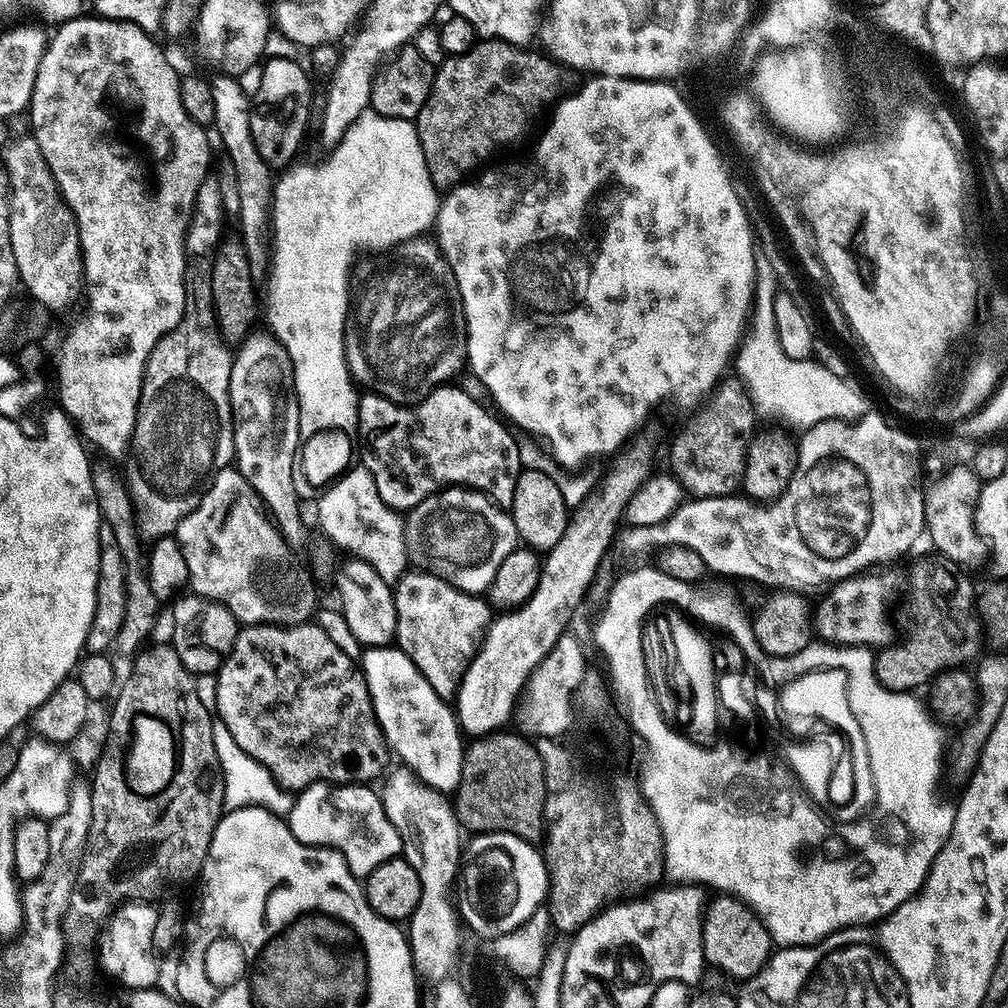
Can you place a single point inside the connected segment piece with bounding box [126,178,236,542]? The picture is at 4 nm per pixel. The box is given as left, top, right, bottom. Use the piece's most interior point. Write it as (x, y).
(182, 436)

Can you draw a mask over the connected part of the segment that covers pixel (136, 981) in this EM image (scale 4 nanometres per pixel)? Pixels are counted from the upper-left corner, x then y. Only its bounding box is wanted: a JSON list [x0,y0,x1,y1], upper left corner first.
[98,900,160,990]

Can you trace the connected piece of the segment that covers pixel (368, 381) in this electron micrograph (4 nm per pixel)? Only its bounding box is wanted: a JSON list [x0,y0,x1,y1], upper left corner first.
[344,238,468,406]

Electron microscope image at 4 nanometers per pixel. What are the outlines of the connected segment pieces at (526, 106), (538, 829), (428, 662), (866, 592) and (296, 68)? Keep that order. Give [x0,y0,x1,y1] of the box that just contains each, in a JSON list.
[[414,39,576,190],[454,730,546,843],[394,570,494,701],[814,574,890,648],[250,57,312,166]]

